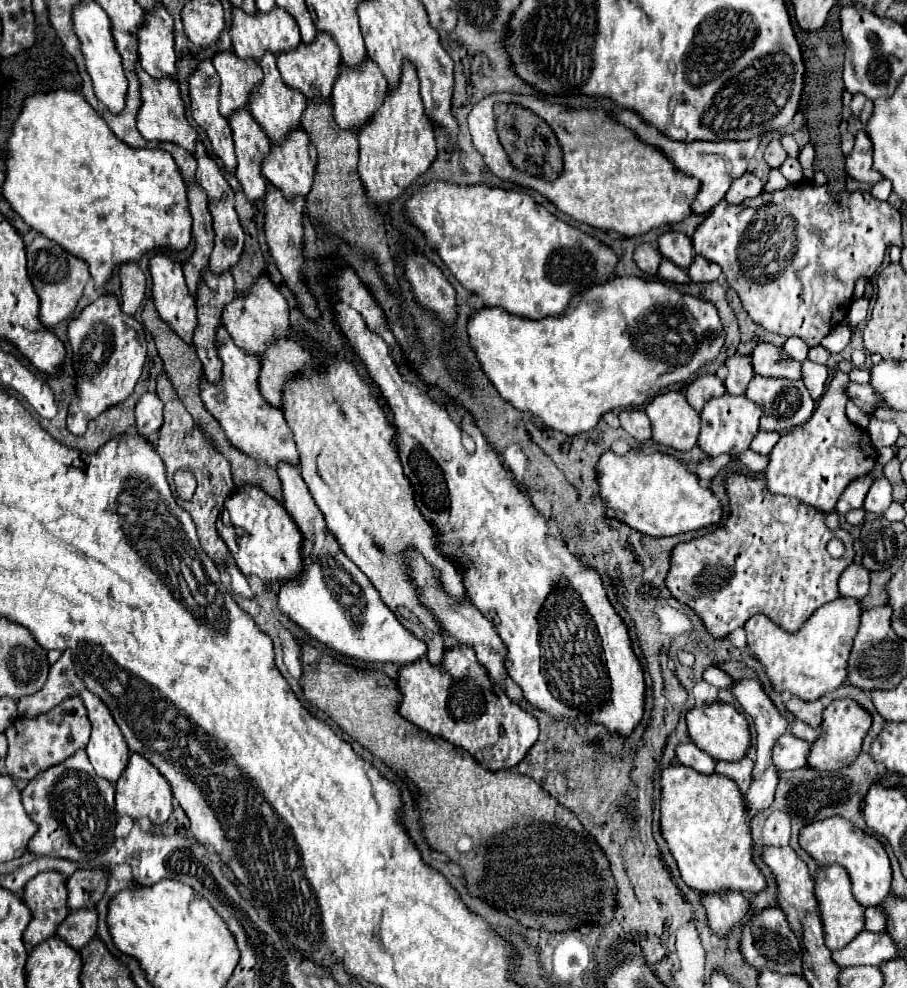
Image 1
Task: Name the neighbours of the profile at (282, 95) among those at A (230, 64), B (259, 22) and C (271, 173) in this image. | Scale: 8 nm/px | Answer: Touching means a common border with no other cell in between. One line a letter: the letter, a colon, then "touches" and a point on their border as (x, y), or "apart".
A: touches (258, 85)
B: touches (264, 54)
C: touches (286, 136)

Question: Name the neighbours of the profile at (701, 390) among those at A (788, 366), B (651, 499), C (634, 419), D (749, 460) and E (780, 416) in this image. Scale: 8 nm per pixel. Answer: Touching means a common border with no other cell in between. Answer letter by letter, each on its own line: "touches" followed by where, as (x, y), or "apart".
A: apart
B: apart
C: apart
D: apart
E: apart

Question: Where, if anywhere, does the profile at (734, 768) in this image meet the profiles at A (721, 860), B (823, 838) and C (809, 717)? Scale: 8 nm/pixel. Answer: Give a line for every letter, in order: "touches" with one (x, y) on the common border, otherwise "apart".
A: touches (732, 781)
B: apart
C: apart

